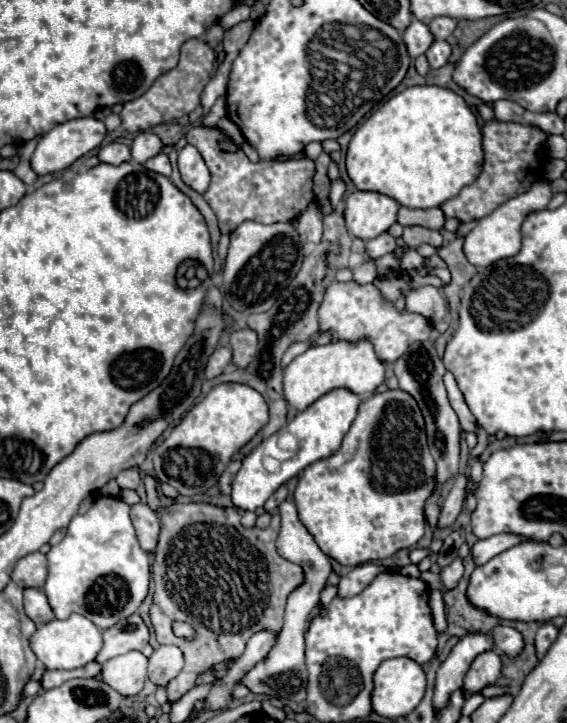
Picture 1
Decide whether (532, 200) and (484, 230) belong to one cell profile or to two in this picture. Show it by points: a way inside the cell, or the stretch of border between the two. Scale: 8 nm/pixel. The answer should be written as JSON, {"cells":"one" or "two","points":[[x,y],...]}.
{"cells":"one","points":[[495,221]]}

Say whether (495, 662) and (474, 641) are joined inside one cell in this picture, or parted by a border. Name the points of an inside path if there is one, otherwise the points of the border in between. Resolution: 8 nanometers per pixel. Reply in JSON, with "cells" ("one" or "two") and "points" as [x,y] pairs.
{"cells":"two","points":[[463,689],[466,672],[470,669],[476,656],[479,656],[482,652],[496,651]]}

